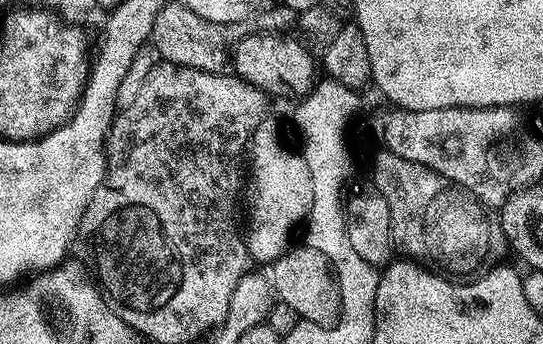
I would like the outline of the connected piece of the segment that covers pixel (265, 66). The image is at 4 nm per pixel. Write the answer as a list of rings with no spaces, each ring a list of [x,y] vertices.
[[[251,32],[241,36],[230,53],[231,67],[236,67],[233,68],[235,75],[273,97],[292,95],[300,98],[312,91],[312,79],[316,76],[316,68],[312,65],[314,56],[295,35],[292,37],[279,36],[276,32]]]

